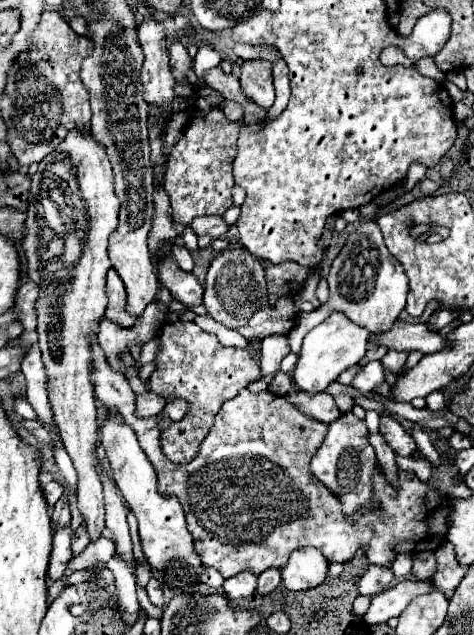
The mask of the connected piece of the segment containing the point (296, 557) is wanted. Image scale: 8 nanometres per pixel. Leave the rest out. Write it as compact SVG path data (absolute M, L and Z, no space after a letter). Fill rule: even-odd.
M300 547L292 551L284 569L280 569L282 585L290 591L312 589L326 579L328 561L314 547Z

